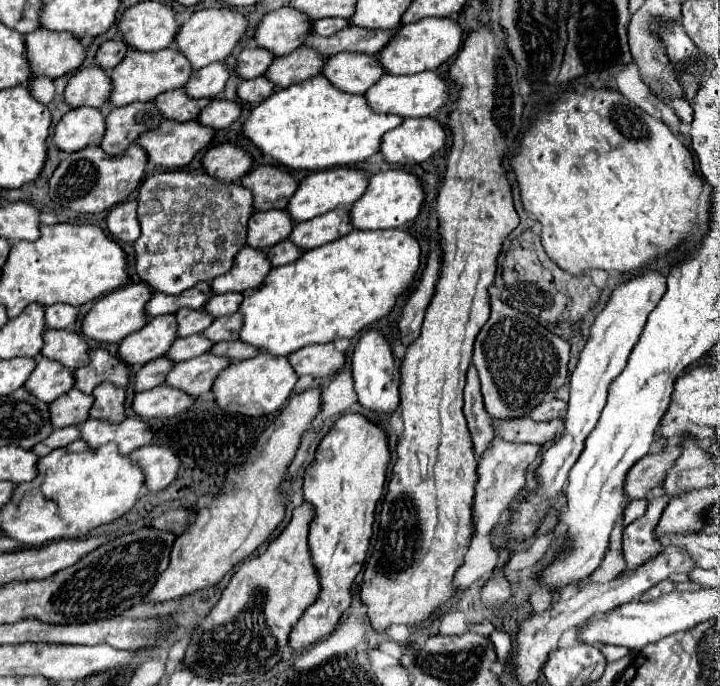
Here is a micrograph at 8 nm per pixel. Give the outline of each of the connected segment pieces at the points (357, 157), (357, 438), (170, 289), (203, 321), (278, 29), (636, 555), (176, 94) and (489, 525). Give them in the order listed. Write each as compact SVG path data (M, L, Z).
M314 76L310 80L292 84L288 88L276 88L268 100L252 108L252 112L242 124L242 138L252 142L262 152L262 156L272 158L278 166L284 166L288 170L314 172L314 170L326 170L332 166L350 166L350 164L366 160L368 156L378 152L380 138L388 130L396 128L400 122L402 122L400 116L376 114L368 110L364 96L340 92L324 76Z
M344 414L340 416L332 430L322 438L320 446L316 448L314 460L308 466L306 474L304 474L304 500L312 502L312 506L316 508L316 516L310 524L310 552L314 566L320 576L320 594L318 600L300 616L300 620L296 622L296 626L290 632L290 646L294 650L306 648L310 644L314 644L316 640L328 636L340 616L348 610L352 602L352 584L354 578L358 576L358 572L364 566L364 558L370 546L370 536L372 536L372 524L374 524L374 510L376 504L384 492L384 482L386 482L386 468L390 464L390 450L388 450L388 434L386 430L368 420L364 414Z
M186 170L156 172L140 184L138 194L138 222L142 228L140 238L134 242L136 274L144 284L162 294L180 294L200 280L212 282L230 270L236 252L244 246L244 232L248 216L252 214L252 194L240 188L238 182L222 182L208 174L190 174Z
M180 308L176 312L176 320L178 320L178 336L192 336L192 334L200 334L202 330L206 330L212 324L212 316L208 316L204 310L188 310L188 308Z
M278 8L268 12L254 28L252 42L274 56L290 54L300 46L300 40L312 32L312 22L294 8Z
M664 494L650 498L646 514L624 528L622 554L624 554L624 560L626 560L626 570L634 570L636 566L650 560L652 556L656 556L662 550L660 542L656 542L652 534L654 534L654 528L660 520L662 510L666 508L668 500L670 498L664 496Z
M172 90L172 92L164 92L160 96L154 98L156 108L160 110L160 114L166 120L176 120L176 122L186 122L186 120L194 120L196 114L210 102L210 98L200 98L200 100L192 100L188 96L184 96L184 90Z
M494 438L492 446L488 452L482 454L478 462L478 482L476 482L476 494L474 494L474 504L472 504L472 536L480 534L490 534L492 528L498 524L500 514L508 508L512 498L522 490L526 478L526 468L536 460L540 454L542 446L538 444L512 444L504 442L502 438Z

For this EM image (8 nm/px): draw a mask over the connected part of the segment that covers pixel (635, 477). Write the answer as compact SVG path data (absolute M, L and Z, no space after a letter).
M670 446L662 452L640 458L628 470L628 476L624 480L624 496L628 500L646 498L652 488L660 486L660 480L666 476L668 468L674 464L678 454L680 454L680 446Z

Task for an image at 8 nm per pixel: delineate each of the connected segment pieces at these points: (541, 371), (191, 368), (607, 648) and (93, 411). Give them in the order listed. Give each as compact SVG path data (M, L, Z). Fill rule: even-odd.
M490 296L490 318L474 342L472 364L478 370L486 412L494 418L526 416L552 390L564 384L568 374L570 344L548 332L534 318L510 308L500 298Z
M210 352L178 362L166 376L166 384L186 392L192 398L198 398L210 392L214 378L224 370L230 362L220 360L220 356L210 356Z
M604 644L600 650L602 650L602 654L606 656L608 662L620 660L620 658L624 658L626 654L630 654L628 648L624 648L624 646L616 646L616 644Z
M100 384L92 392L94 404L90 408L90 418L106 420L110 424L118 424L124 420L124 388L114 388L112 384Z

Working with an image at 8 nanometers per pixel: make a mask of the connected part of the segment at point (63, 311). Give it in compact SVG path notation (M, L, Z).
M52 304L44 310L44 320L46 320L46 328L68 328L76 322L78 316L78 308L72 308L68 304Z

